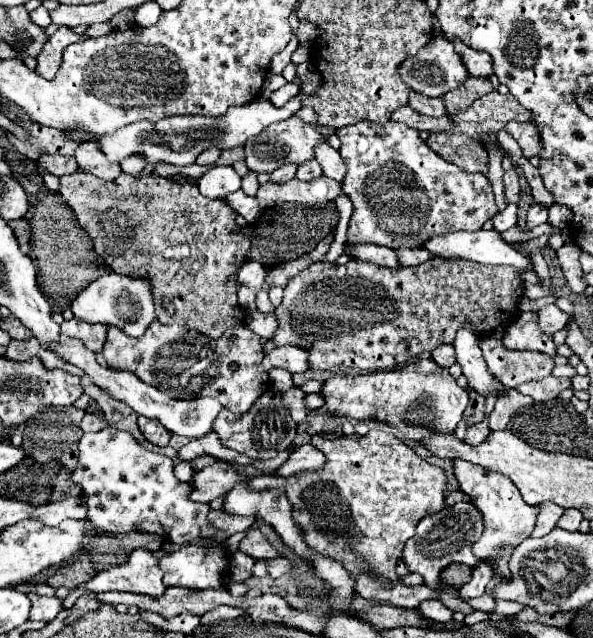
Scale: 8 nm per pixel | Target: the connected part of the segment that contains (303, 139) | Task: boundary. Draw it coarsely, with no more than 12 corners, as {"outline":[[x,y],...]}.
{"outline":[[293,115],[245,145],[249,171],[315,159],[323,137]]}

